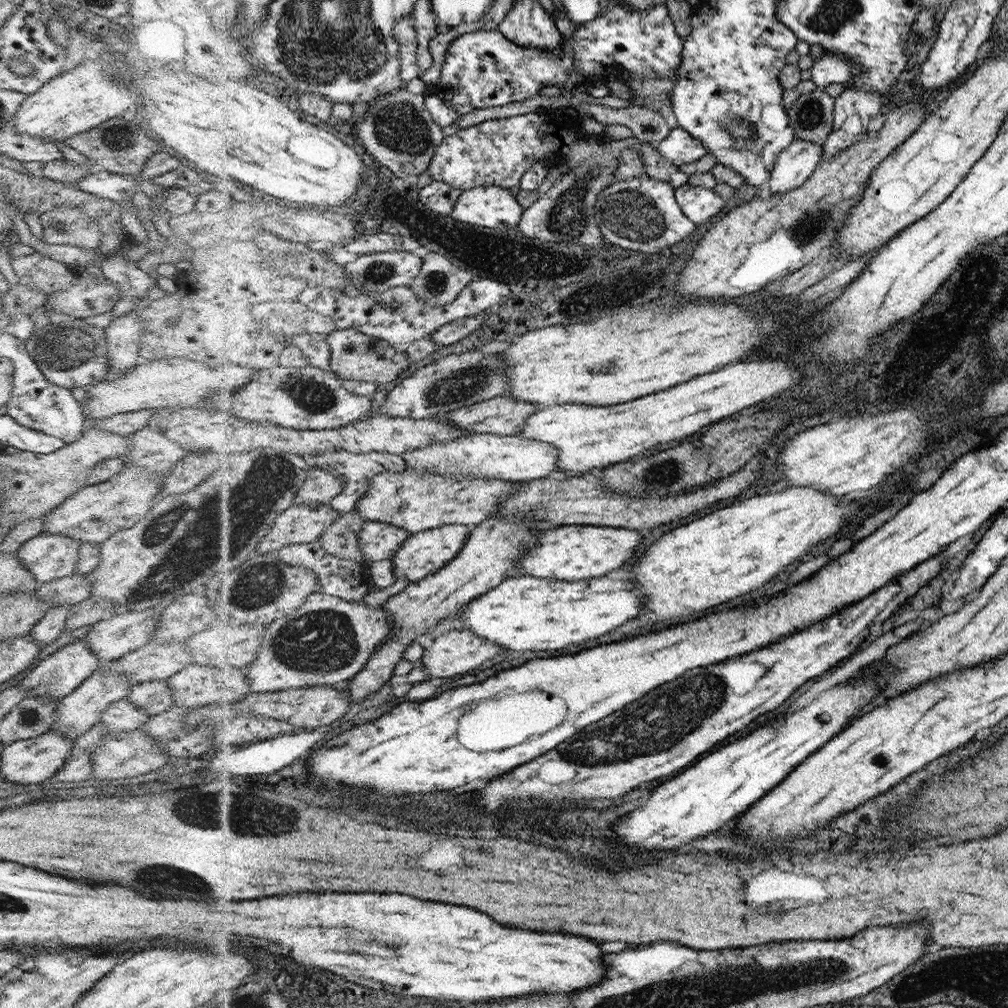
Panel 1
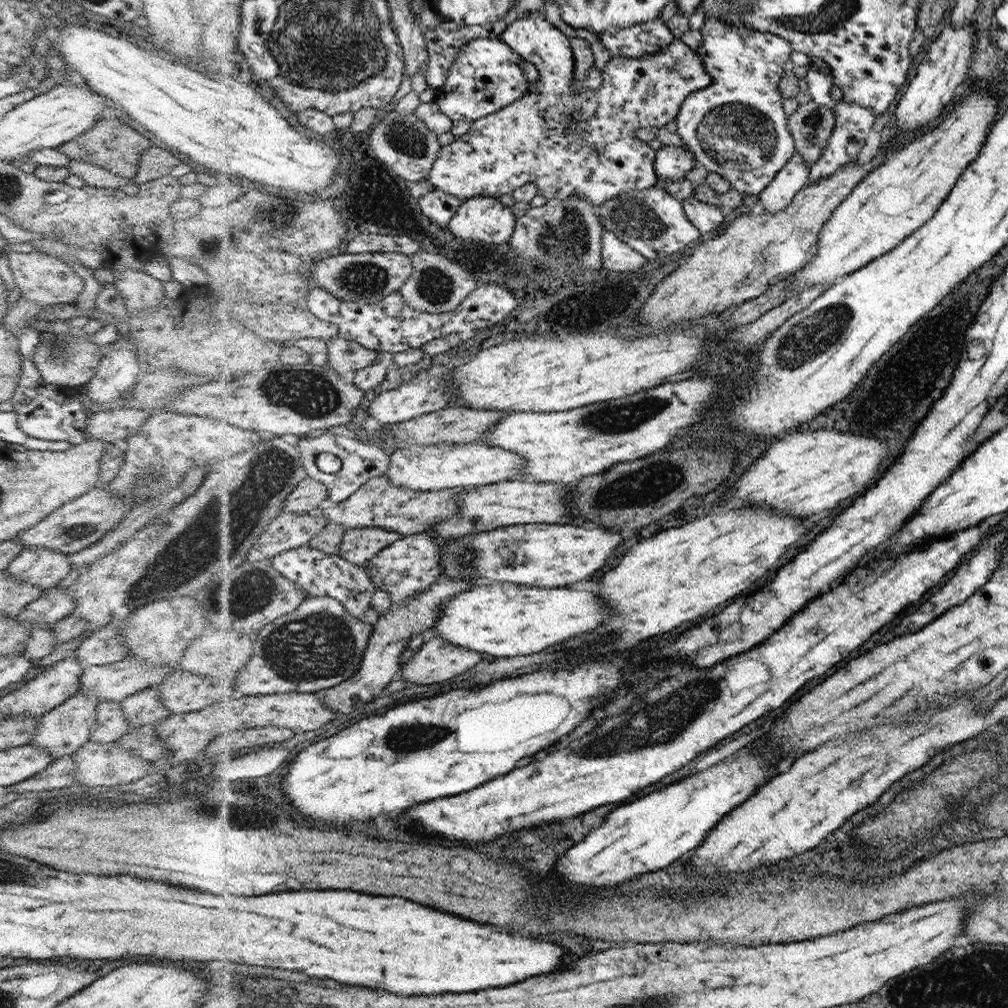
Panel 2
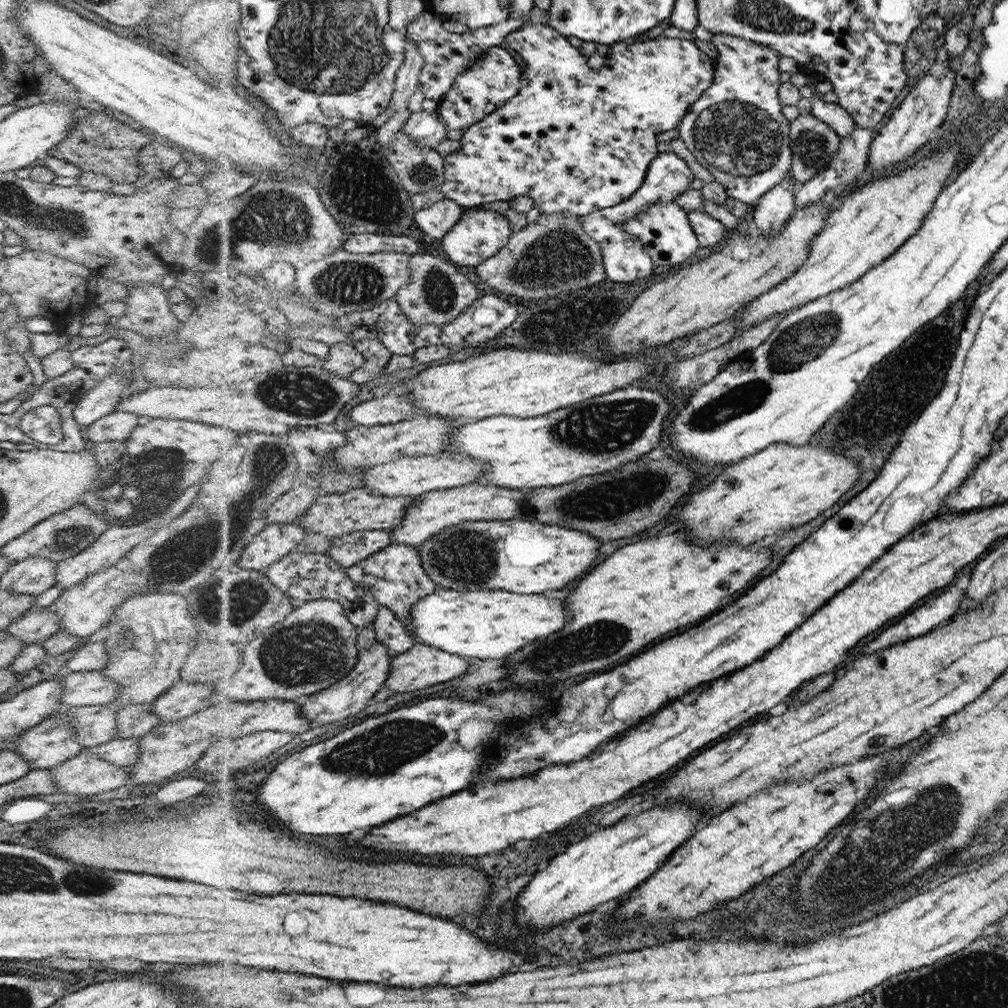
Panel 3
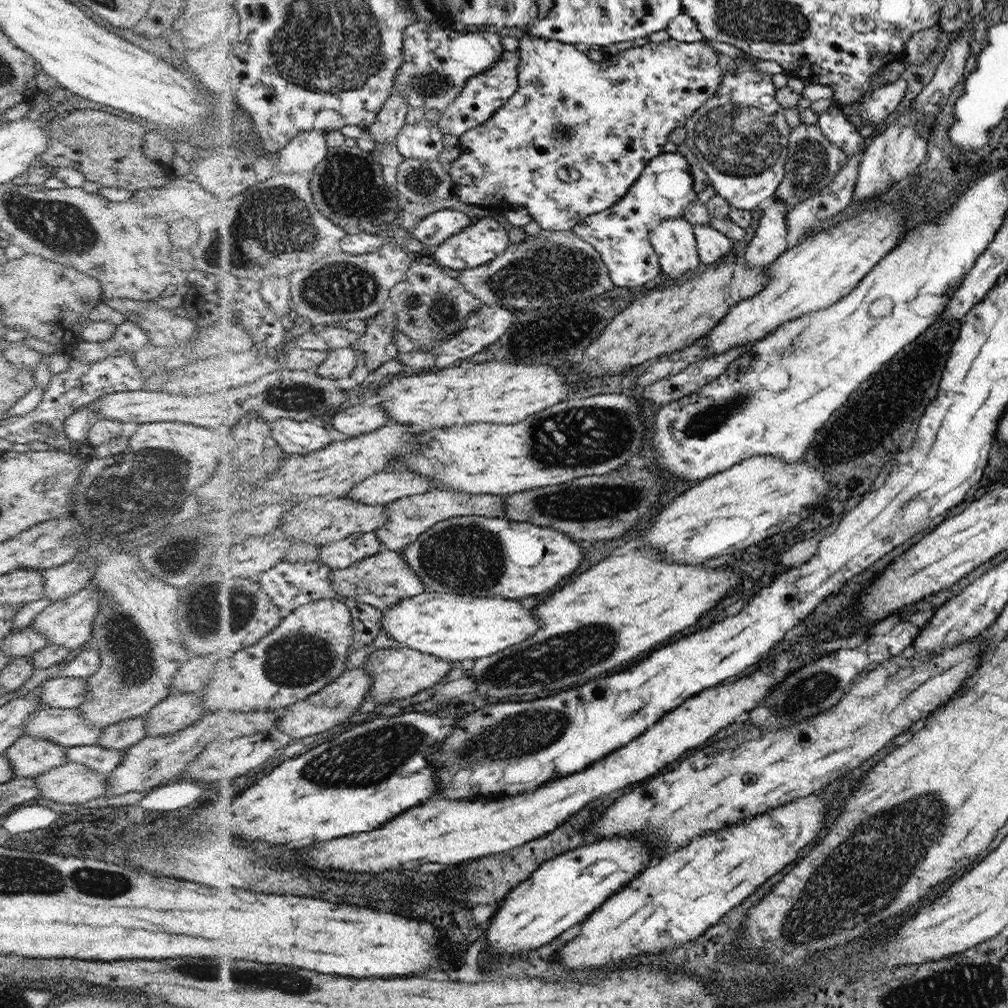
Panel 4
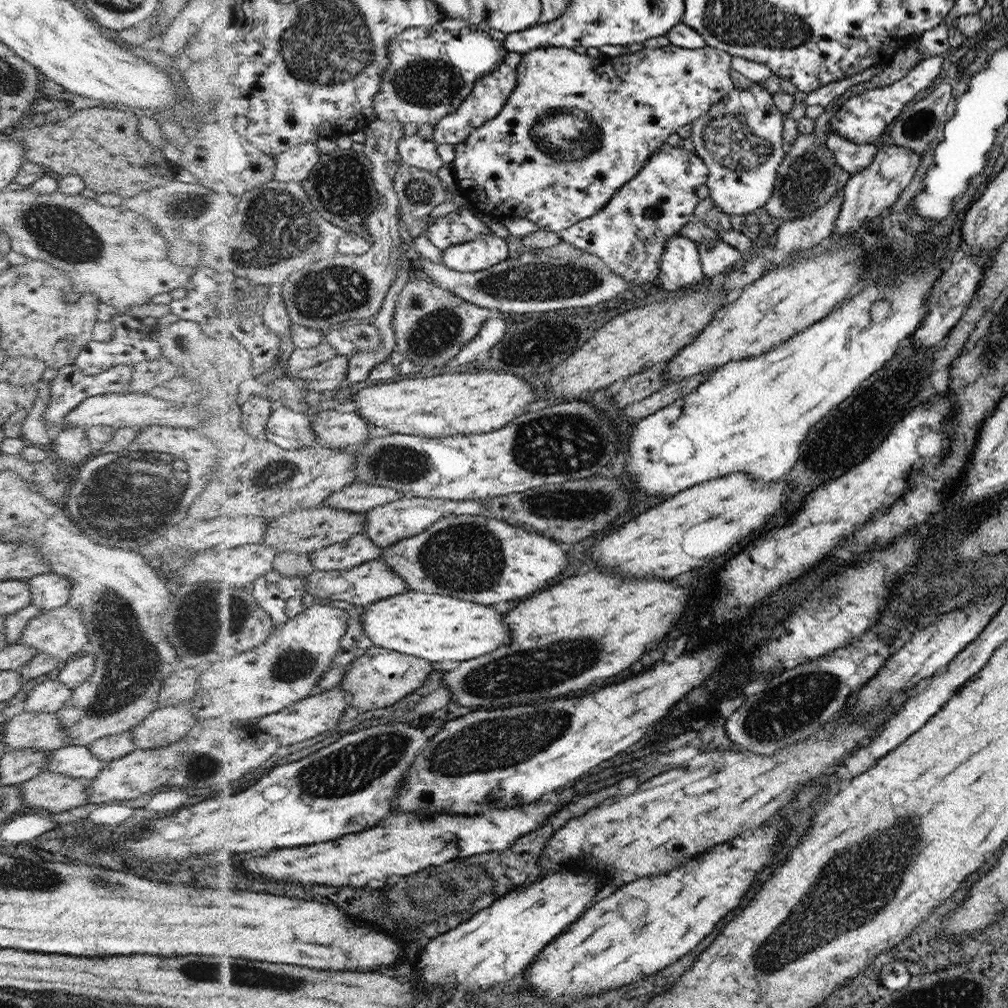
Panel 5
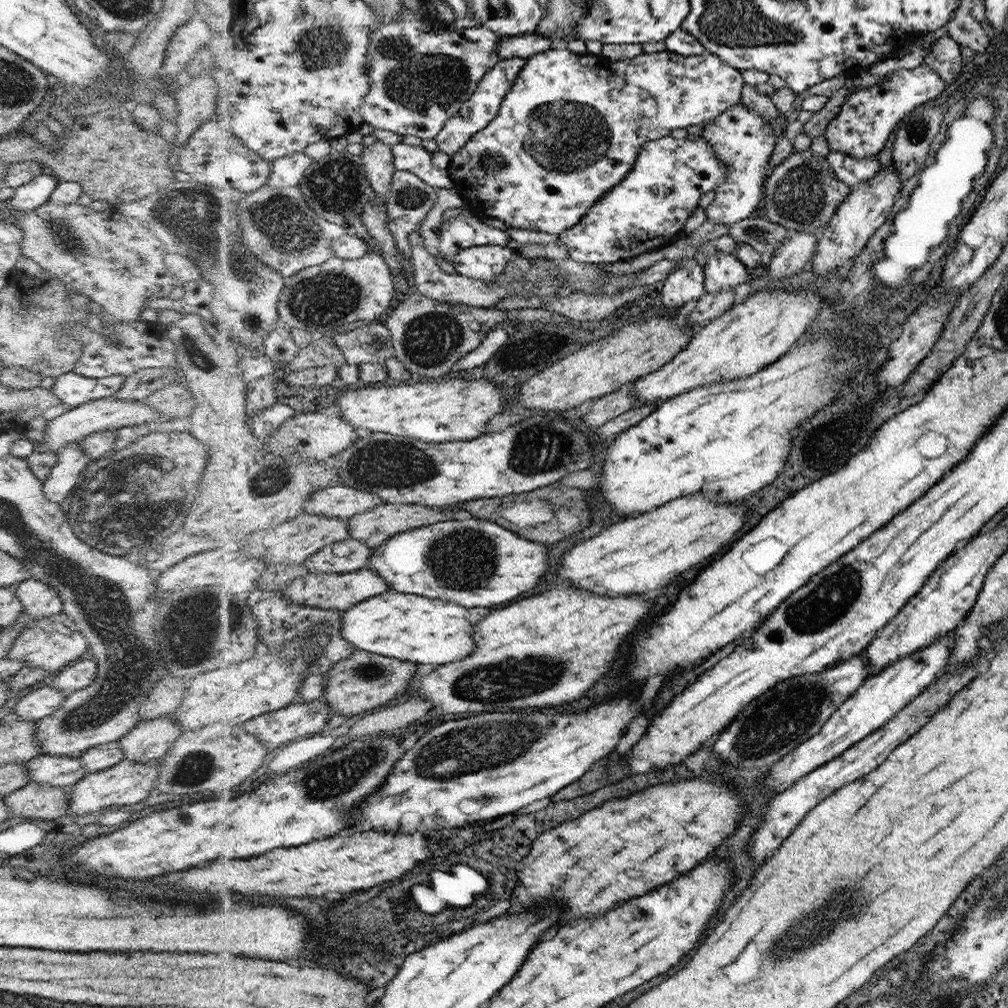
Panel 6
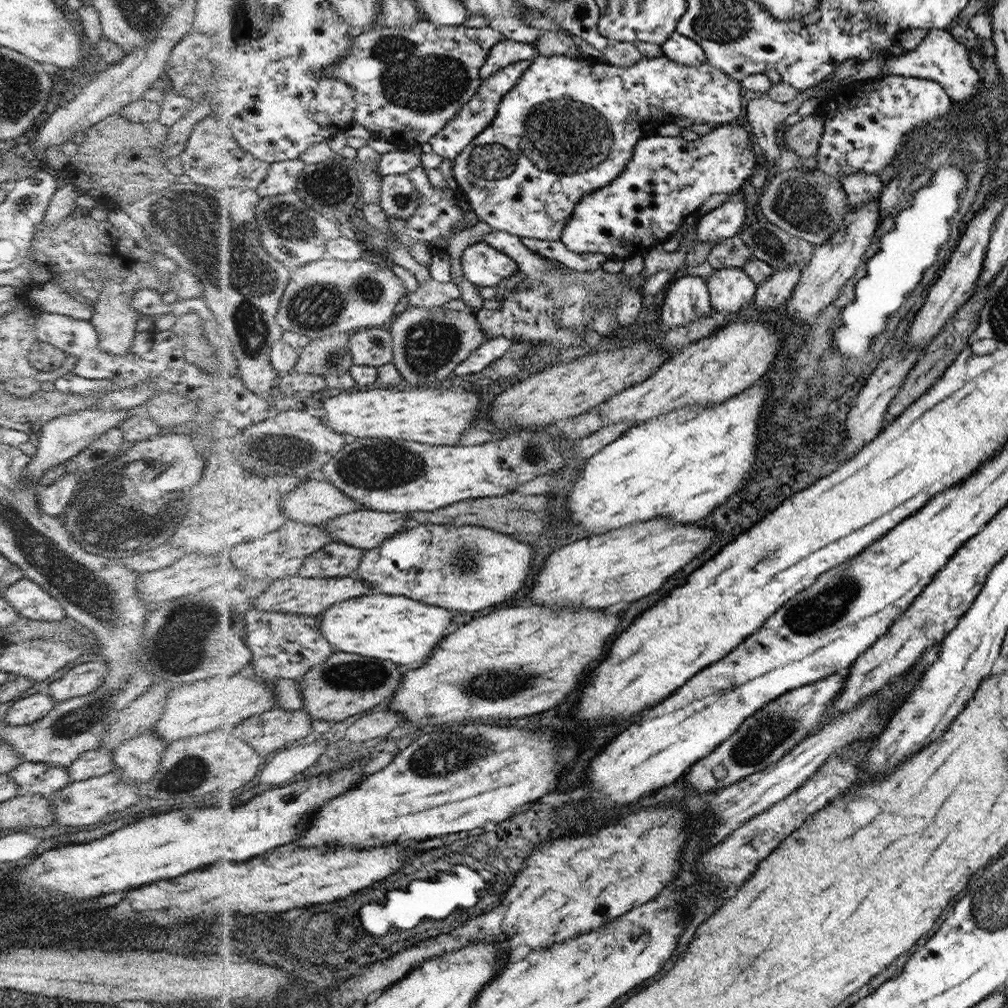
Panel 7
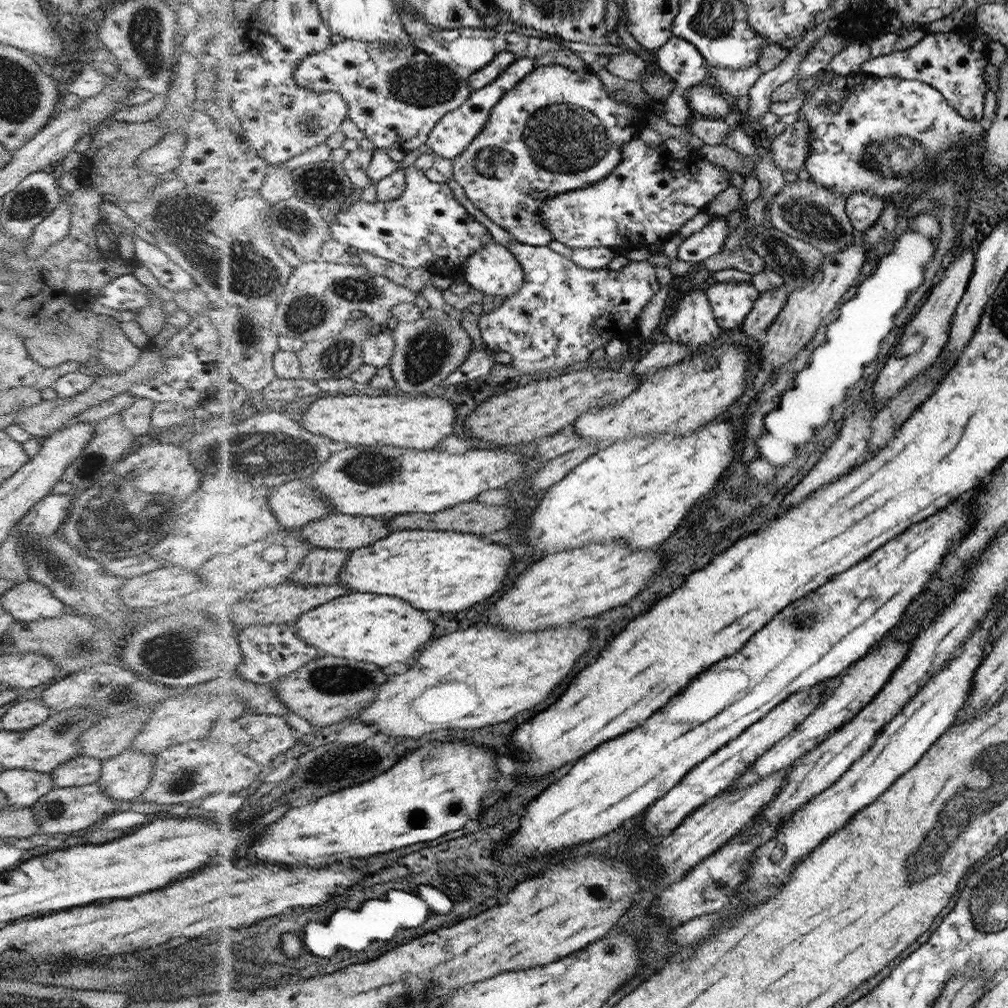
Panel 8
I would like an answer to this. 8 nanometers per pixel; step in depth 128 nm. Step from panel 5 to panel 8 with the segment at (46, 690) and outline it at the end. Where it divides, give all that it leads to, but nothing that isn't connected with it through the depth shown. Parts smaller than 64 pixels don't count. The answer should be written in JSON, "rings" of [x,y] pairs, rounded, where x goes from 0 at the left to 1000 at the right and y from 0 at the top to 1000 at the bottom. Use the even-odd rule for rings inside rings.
{"rings":[[[41,692],[18,693],[16,698],[8,702],[1,712],[4,724],[22,725],[29,724],[51,710],[51,704]]]}

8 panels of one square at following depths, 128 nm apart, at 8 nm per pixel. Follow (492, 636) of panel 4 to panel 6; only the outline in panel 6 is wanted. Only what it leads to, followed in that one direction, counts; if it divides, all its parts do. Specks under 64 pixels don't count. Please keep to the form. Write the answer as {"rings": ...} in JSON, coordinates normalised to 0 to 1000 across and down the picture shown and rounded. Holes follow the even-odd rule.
{"rings":[[[390,585],[372,591],[341,606],[341,631],[353,642],[365,647],[399,653],[414,659],[446,659],[464,653],[470,641],[470,617],[464,617],[464,603],[430,594],[425,590],[405,589]]]}

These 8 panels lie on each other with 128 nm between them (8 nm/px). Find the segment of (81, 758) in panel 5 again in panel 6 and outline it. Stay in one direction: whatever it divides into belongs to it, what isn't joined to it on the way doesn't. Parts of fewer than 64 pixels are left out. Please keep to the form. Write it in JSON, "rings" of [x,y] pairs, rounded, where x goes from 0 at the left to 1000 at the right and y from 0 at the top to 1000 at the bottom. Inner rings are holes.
{"rings":[[[39,747],[27,757],[30,775],[46,777],[62,781],[67,787],[77,774],[85,769],[79,751],[68,751],[67,749],[48,749]]]}

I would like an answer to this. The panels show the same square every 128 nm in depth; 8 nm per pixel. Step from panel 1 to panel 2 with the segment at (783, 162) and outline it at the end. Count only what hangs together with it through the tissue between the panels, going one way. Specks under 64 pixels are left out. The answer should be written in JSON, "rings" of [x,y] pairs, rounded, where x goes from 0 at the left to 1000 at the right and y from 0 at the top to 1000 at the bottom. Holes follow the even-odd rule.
{"rings":[[[786,154],[786,157],[782,158],[781,165],[778,165],[777,169],[769,176],[769,179],[766,179],[765,184],[753,193],[753,198],[756,200],[759,209],[773,210],[786,200],[789,193],[803,183],[805,168],[805,165],[794,154]]]}

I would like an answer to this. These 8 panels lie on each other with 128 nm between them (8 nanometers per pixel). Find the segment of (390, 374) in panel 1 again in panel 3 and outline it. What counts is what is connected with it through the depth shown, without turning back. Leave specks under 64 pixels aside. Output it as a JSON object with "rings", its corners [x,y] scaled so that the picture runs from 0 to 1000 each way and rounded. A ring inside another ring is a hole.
{"rings":[[[343,338],[328,344],[325,357],[320,361],[327,369],[347,376],[363,360],[364,353],[352,341]]]}

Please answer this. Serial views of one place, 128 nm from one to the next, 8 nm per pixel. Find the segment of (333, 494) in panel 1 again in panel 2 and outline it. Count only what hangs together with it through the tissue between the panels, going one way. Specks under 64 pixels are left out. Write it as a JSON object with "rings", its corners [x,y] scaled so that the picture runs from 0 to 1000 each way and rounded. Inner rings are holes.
{"rings":[[[310,473],[301,476],[283,498],[283,506],[294,509],[317,508],[317,500],[327,494],[327,485],[321,478]]]}

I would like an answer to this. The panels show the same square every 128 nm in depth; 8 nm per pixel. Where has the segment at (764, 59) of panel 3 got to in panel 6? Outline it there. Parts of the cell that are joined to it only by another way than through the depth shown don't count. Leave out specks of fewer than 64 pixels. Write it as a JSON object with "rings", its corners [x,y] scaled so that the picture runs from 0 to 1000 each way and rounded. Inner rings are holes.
{"rings":[[[736,101],[696,125],[693,137],[698,137],[702,139],[702,143],[706,143],[710,155],[722,167],[720,179],[709,188],[706,200],[699,205],[701,218],[722,224],[734,221],[748,211],[750,204],[759,194],[758,179],[762,173],[762,161],[768,151],[772,131],[768,130],[766,121],[758,118],[754,112],[746,111]]]}

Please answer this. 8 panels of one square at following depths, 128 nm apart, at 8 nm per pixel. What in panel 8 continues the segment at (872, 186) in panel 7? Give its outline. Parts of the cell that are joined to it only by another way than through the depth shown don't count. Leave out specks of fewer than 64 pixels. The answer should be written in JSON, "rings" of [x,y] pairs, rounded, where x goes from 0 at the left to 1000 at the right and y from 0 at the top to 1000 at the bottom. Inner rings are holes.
{"rings":[[[847,190],[840,195],[839,210],[848,228],[864,228],[875,214],[878,200],[873,194],[860,190]]]}

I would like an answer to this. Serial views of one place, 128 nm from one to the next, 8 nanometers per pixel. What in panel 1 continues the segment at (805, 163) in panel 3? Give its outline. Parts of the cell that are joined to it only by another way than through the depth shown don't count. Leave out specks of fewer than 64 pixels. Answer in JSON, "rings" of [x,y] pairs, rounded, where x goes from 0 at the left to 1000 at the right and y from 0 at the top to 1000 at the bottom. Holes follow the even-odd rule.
{"rings":[[[811,87],[796,93],[782,108],[789,137],[816,142],[827,125],[828,97]]]}

